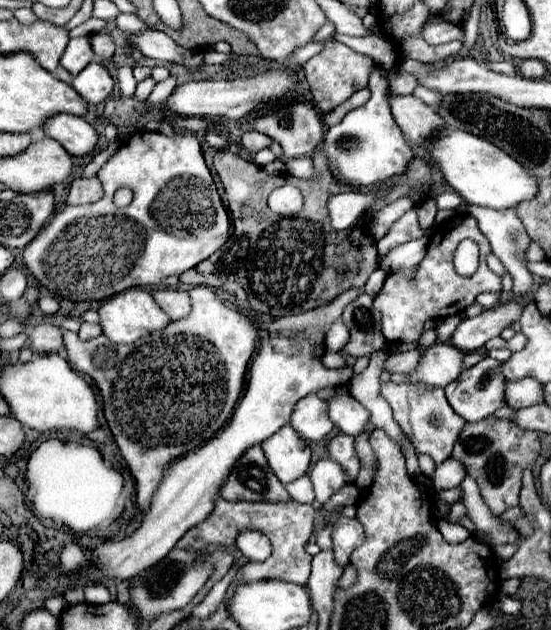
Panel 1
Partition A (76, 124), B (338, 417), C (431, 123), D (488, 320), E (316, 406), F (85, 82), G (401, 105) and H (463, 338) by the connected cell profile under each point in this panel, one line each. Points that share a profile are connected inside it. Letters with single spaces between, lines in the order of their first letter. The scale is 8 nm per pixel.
A
B
C G
D H
E
F

